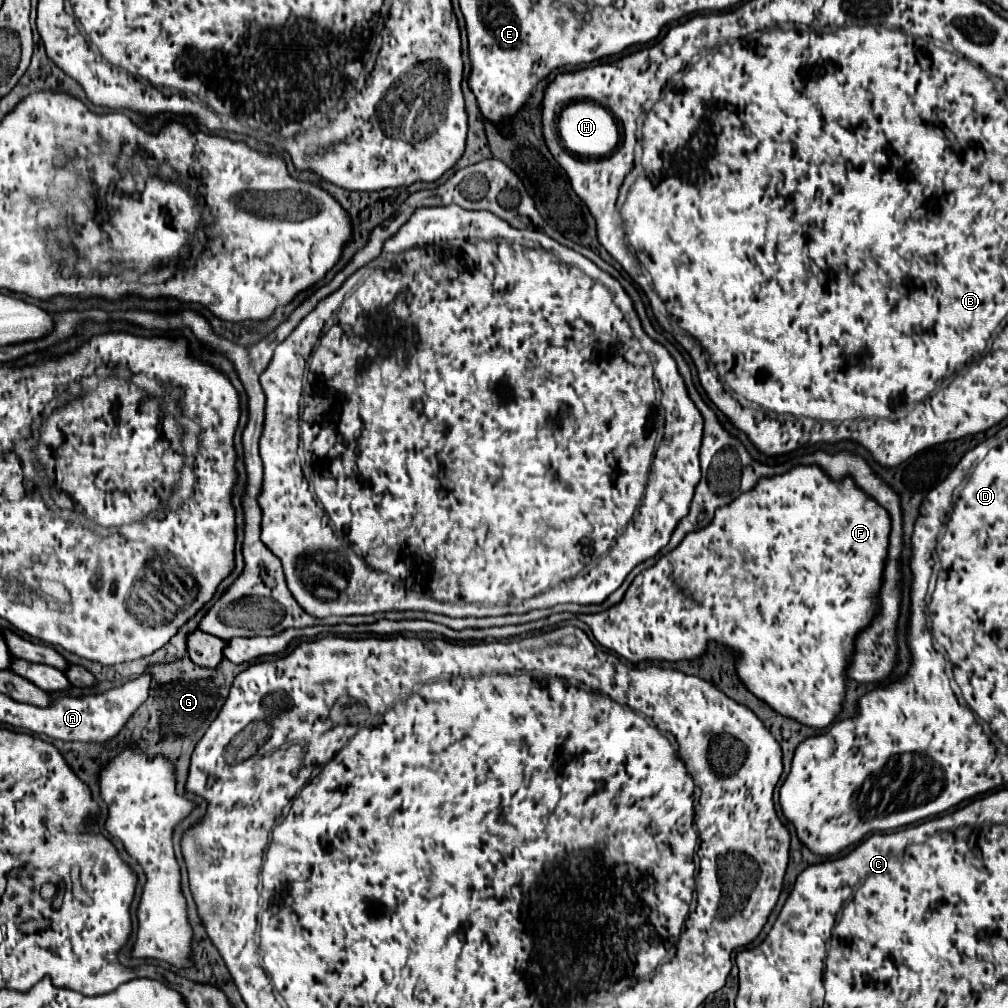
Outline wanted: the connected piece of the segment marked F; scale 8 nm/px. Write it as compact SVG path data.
M796 466L790 472L776 476L776 478L762 478L758 486L746 494L740 494L738 500L732 504L720 508L714 516L714 520L694 532L688 534L678 548L662 556L656 566L644 570L642 574L636 576L636 580L630 584L626 590L622 602L616 606L600 612L600 614L578 614L582 622L586 622L596 636L599 644L604 648L620 654L628 662L642 662L642 660L666 660L666 662L678 662L678 660L692 660L698 658L704 650L708 640L716 640L726 646L734 646L734 650L740 652L738 660L738 676L746 684L746 688L764 700L768 706L772 706L776 712L790 716L806 726L814 728L826 728L832 724L834 716L840 712L840 704L844 700L844 668L848 664L850 652L854 648L854 638L856 634L872 620L874 612L878 612L879 598L876 598L876 590L880 590L882 584L882 570L884 570L884 558L886 558L886 548L888 548L888 534L890 534L890 518L884 508L880 508L872 498L868 498L864 492L860 492L850 480L842 482L832 482L828 476L818 468L818 466Z

